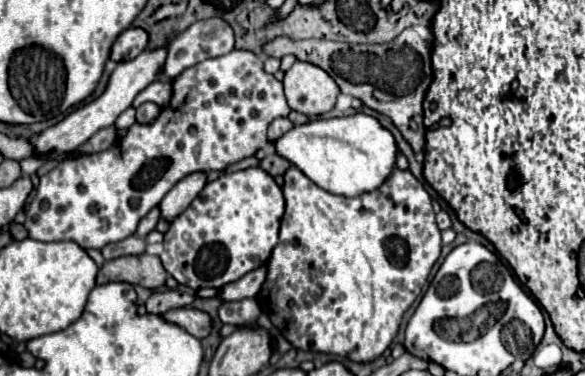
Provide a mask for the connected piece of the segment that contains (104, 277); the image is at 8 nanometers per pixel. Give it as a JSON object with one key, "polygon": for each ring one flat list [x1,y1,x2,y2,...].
{"polygon":[[132,255,132,257,118,257,106,261,98,271,98,285,110,281,126,281,130,285,142,285,148,289,158,289,166,281,166,269,156,255]]}

